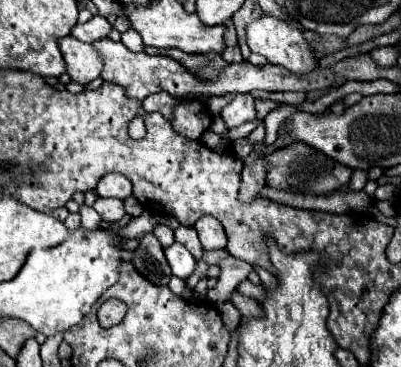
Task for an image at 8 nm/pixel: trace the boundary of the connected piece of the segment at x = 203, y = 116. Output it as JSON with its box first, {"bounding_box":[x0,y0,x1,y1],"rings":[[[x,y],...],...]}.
{"bounding_box":[172,99,212,139],"rings":[[[184,99],[172,119],[174,131],[188,139],[200,139],[200,135],[210,127],[212,113],[198,99]]]}

